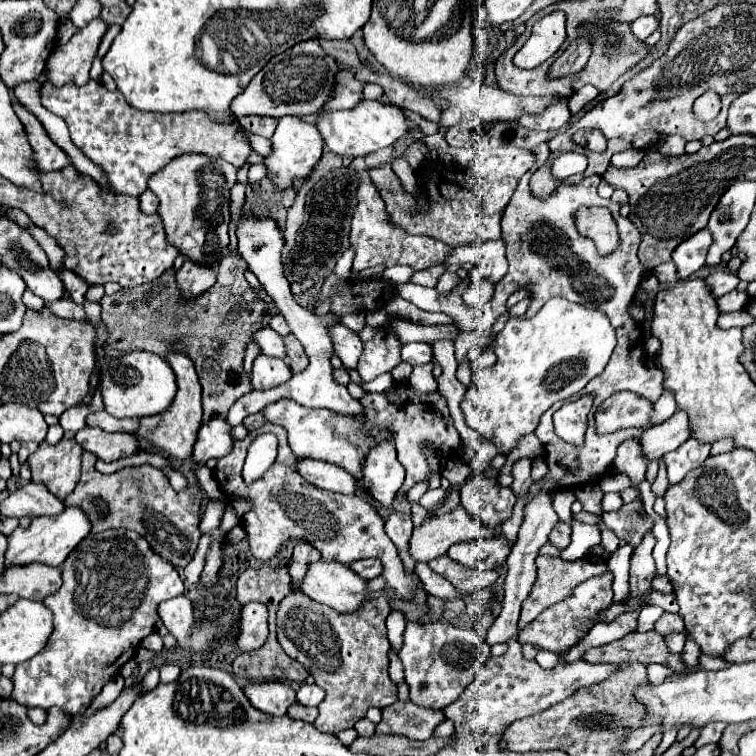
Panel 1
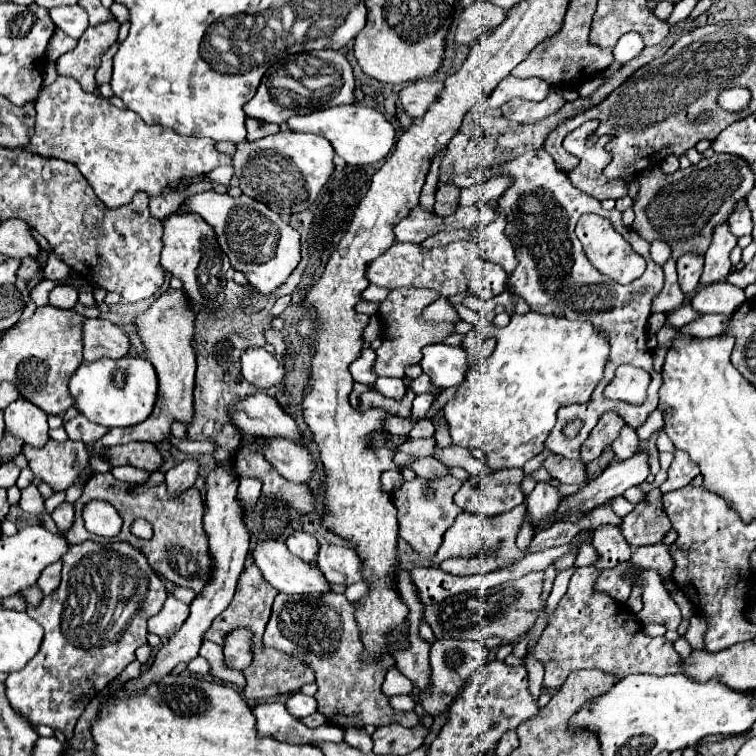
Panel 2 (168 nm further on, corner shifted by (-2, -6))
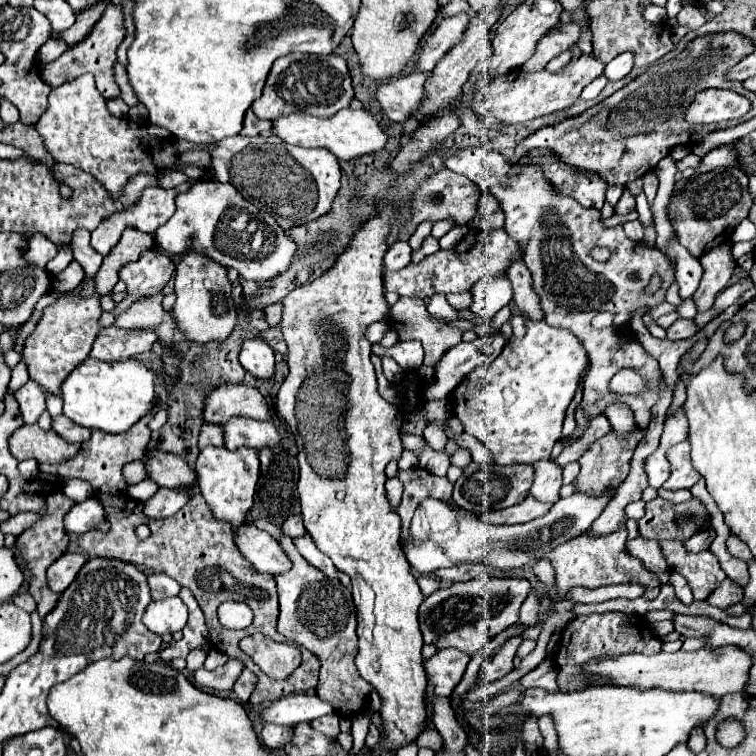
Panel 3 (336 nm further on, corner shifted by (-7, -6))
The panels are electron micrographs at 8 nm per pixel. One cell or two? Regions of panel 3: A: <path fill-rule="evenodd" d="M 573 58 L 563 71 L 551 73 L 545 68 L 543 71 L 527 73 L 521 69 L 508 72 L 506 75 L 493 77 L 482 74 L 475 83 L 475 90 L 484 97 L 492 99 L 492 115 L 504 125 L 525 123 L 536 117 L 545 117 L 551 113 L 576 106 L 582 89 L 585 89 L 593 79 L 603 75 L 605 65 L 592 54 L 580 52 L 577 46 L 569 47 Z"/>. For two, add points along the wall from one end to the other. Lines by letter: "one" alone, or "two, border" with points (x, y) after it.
A: one

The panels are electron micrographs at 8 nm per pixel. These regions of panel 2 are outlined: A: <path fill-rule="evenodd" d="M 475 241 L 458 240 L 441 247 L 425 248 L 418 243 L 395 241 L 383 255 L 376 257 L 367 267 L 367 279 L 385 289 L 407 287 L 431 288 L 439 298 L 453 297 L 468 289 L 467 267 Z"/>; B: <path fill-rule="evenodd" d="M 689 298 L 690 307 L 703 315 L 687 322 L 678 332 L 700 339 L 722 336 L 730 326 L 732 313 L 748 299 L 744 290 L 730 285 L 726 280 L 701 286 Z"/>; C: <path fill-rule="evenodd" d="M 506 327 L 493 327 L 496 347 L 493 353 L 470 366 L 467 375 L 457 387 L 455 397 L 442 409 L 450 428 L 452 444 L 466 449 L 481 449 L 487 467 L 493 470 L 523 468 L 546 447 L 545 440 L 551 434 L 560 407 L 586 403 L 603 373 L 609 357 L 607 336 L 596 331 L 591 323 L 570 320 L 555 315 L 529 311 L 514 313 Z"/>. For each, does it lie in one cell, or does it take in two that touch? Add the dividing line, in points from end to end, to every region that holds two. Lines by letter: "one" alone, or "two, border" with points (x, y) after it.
A: one
B: two, border (703, 314), (724, 313), (731, 315)
C: one

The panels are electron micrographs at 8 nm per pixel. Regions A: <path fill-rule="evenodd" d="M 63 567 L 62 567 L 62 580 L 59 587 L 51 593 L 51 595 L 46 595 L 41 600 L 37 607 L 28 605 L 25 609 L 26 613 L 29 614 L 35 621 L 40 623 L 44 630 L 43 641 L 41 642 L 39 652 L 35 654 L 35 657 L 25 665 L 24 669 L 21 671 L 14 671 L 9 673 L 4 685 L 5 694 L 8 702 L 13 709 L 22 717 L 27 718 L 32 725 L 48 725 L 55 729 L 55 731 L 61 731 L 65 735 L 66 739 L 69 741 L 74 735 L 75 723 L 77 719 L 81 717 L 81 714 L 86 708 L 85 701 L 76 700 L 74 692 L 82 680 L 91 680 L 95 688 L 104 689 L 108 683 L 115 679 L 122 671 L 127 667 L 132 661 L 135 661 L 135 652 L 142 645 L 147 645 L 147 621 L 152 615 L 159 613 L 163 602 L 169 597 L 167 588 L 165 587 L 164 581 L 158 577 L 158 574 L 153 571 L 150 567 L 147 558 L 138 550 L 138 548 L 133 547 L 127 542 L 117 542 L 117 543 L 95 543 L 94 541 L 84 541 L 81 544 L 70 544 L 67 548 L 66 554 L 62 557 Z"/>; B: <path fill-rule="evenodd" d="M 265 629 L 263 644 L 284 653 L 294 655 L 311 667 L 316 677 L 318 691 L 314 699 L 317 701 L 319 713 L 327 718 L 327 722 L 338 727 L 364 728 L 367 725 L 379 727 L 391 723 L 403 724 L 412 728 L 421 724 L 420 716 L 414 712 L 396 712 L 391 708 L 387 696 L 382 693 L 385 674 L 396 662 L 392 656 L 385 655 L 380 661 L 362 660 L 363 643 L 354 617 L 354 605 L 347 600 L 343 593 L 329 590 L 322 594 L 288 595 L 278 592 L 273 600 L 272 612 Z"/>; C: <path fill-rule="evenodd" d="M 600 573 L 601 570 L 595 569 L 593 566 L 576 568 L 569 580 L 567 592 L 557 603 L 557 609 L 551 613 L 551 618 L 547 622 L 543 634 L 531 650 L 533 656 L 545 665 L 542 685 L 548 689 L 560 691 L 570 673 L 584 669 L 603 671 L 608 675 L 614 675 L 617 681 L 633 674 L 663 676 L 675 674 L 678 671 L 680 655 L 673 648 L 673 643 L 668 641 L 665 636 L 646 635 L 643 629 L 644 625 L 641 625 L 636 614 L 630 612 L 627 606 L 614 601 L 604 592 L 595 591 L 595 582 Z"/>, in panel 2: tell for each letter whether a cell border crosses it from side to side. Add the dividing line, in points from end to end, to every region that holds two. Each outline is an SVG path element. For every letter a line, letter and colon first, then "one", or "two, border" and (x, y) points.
A: one
B: one
C: one

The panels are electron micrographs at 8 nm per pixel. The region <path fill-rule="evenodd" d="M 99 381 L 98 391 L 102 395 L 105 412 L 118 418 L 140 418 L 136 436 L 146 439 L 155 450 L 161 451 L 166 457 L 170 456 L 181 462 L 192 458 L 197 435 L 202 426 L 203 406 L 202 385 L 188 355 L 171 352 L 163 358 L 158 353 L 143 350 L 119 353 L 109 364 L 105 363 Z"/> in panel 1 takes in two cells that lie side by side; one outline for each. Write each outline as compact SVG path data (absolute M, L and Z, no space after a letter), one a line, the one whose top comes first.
M137 350L119 353L111 359L110 363L105 363L100 374L99 390L102 395L102 402L105 412L111 413L114 417L149 417L164 413L165 410L173 404L178 391L175 372L171 369L166 358L161 357L158 353Z
M171 352L166 357L167 363L175 372L178 391L173 404L164 413L158 413L149 417L140 418L140 425L136 432L137 437L146 439L153 448L170 456L177 461L185 461L192 458L197 435L202 426L203 406L202 406L202 385L197 376L195 366L191 358L180 352Z

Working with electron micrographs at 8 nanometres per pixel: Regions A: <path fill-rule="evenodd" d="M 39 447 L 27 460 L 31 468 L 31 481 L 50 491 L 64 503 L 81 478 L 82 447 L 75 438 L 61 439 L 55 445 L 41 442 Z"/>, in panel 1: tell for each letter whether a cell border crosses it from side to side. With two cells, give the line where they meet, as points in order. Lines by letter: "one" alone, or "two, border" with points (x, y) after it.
A: one

